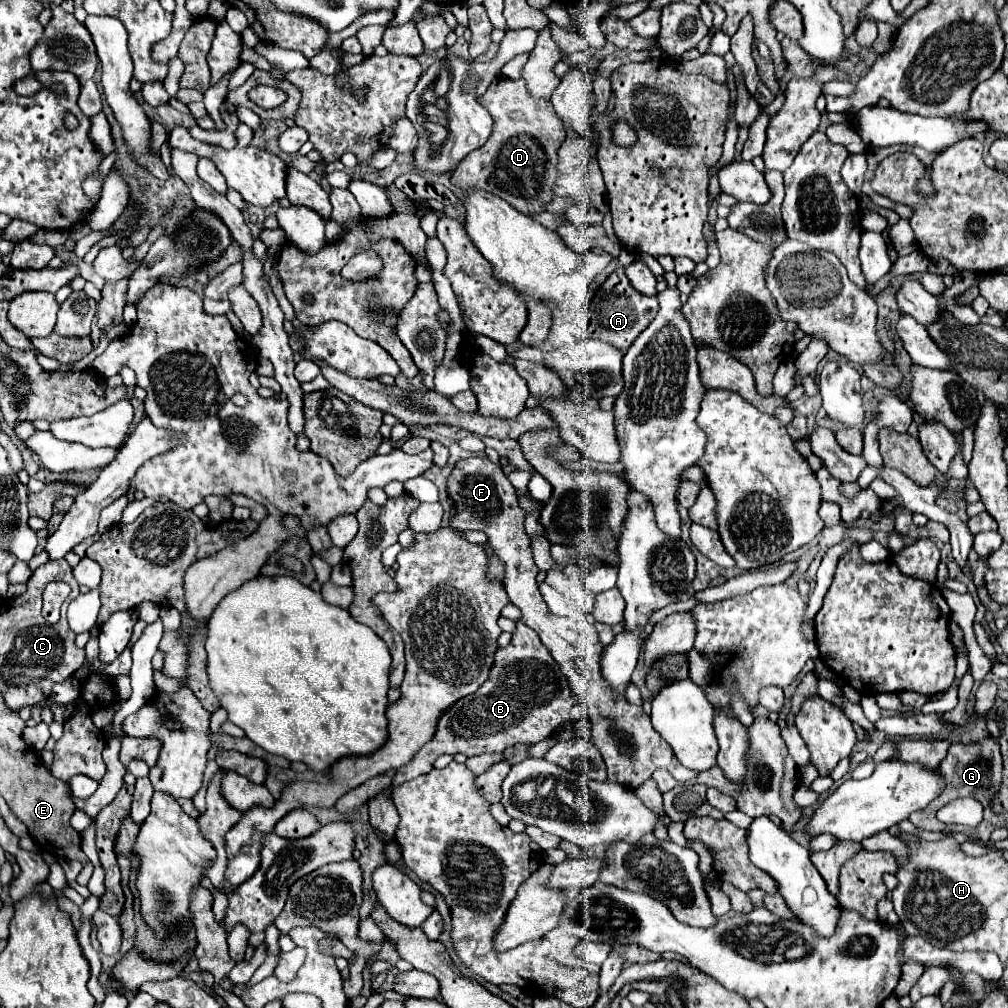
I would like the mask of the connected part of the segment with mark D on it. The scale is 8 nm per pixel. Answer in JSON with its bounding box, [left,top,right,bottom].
[451,77,565,213]

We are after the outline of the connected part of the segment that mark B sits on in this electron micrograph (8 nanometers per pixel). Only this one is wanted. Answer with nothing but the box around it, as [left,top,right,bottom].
[393,621,587,787]

